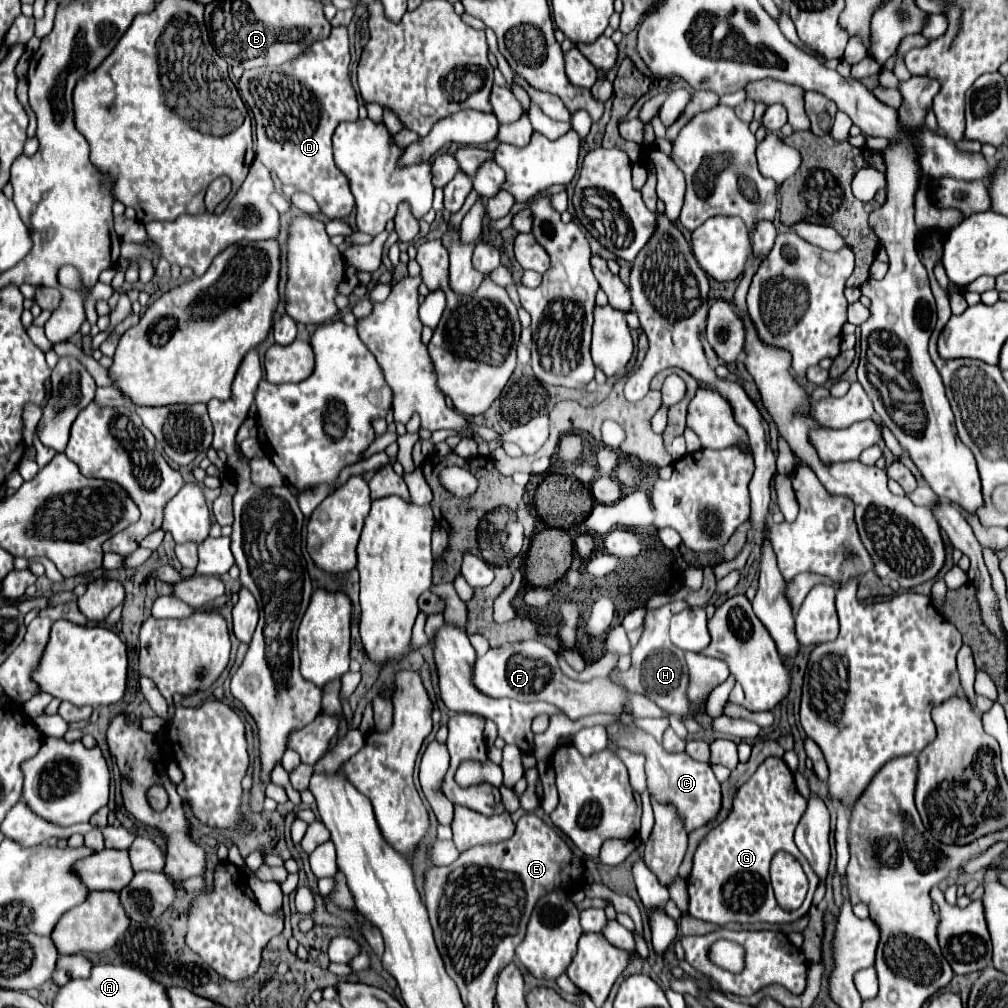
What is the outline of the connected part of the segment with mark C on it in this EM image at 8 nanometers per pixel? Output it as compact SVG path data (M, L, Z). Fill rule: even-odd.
M624 713L624 715L620 715L620 719L622 721L618 725L608 727L608 737L624 749L646 755L646 761L648 761L646 775L648 775L650 795L658 803L674 805L674 809L678 811L678 817L682 819L682 825L686 827L686 833L692 833L692 831L708 825L710 821L714 821L722 807L722 793L720 793L720 783L716 781L712 769L706 763L694 761L688 753L666 753L652 735L648 735L642 729L632 725L630 715Z

